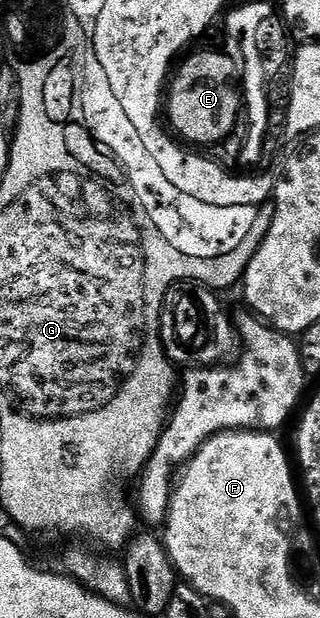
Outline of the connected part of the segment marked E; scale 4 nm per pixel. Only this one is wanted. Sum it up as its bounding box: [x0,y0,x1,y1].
[165,50,241,144]

